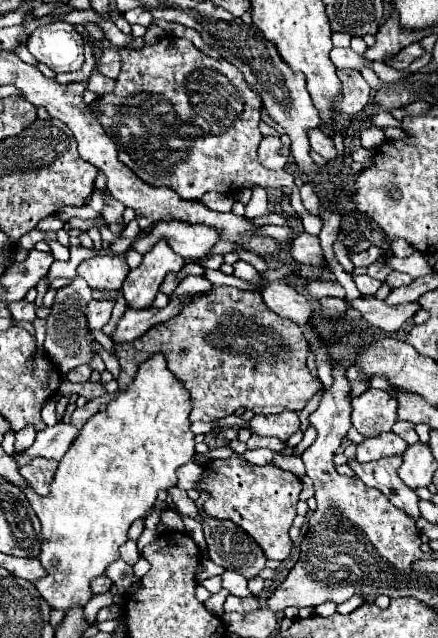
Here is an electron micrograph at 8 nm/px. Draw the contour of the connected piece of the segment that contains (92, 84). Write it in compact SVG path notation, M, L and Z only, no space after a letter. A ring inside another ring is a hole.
M94 67L92 73L90 73L90 77L88 77L86 89L88 89L88 91L94 91L96 97L104 97L104 95L108 95L108 93L114 89L114 79L106 79L106 77Z

